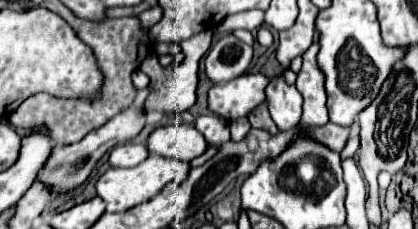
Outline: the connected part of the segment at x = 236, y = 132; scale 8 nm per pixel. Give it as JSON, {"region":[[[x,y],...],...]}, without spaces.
{"region":[[[236,118],[236,120],[230,122],[230,134],[232,134],[234,140],[244,138],[244,134],[248,134],[248,130],[250,130],[248,118]]]}

